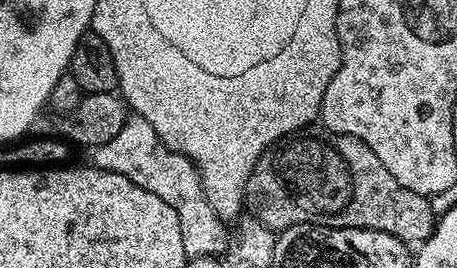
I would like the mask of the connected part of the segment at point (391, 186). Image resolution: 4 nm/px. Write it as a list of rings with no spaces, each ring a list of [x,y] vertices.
[[[316,128],[273,145],[258,159],[244,192],[247,208],[257,222],[273,231],[292,225],[356,225],[387,231],[409,243],[423,243],[432,234],[434,213],[432,217],[429,198],[402,187],[362,139]]]

